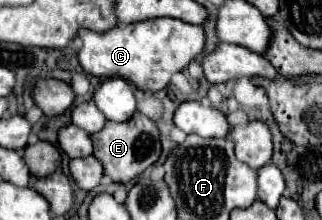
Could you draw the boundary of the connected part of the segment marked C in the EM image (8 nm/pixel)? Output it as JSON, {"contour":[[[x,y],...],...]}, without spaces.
{"contour":[[[156,17],[148,21],[136,21],[130,25],[116,25],[104,33],[90,31],[90,29],[80,29],[78,37],[82,39],[82,47],[78,49],[78,61],[82,69],[88,75],[94,77],[124,77],[132,81],[136,87],[144,91],[160,91],[170,83],[172,73],[182,71],[188,67],[188,63],[202,53],[204,49],[204,31],[200,25],[184,23],[180,19],[170,19],[170,17]]]}

